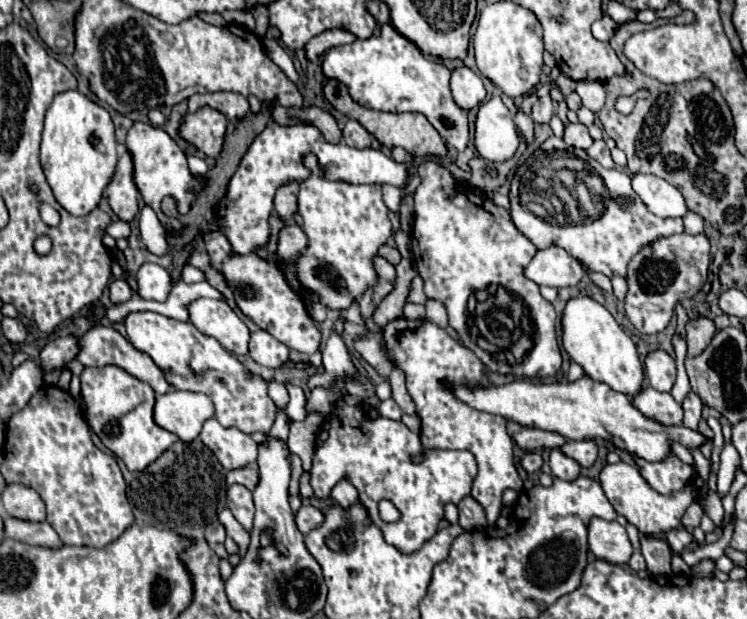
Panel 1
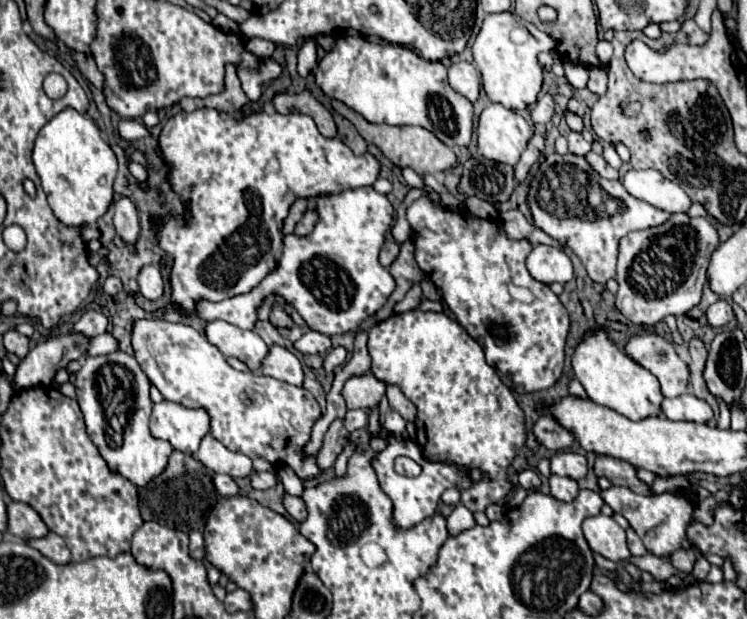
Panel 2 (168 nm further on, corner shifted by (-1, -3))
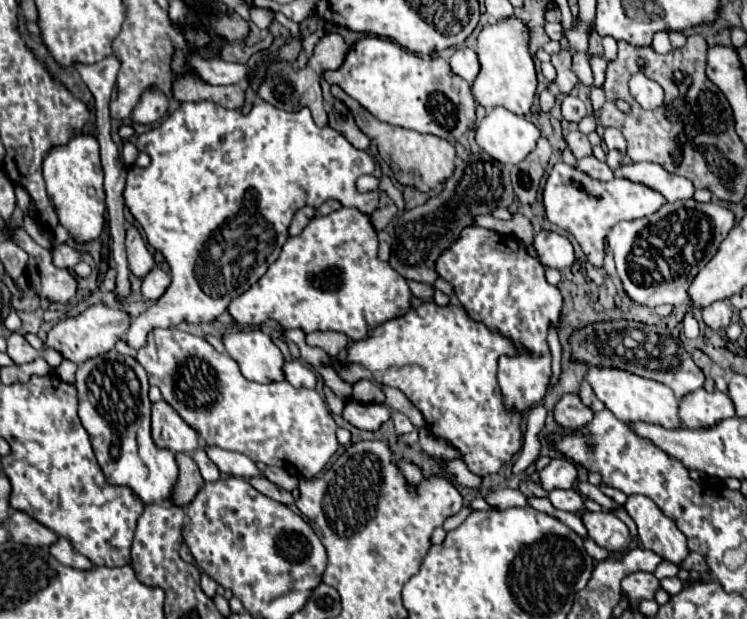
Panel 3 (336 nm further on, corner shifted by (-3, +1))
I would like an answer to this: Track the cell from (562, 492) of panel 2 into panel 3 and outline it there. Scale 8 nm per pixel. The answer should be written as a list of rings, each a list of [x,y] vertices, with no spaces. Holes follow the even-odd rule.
[[[554,489],[554,491],[548,495],[548,499],[550,499],[550,503],[552,503],[556,509],[562,509],[562,511],[578,513],[578,511],[584,509],[580,493],[576,493],[574,489]]]

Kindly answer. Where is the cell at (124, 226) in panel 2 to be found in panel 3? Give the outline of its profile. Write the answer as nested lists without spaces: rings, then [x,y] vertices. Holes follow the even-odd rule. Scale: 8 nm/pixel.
[[[130,227],[126,233],[126,253],[128,253],[128,269],[132,275],[142,279],[144,275],[148,275],[148,271],[152,271],[154,259],[146,249],[146,243],[142,241],[136,227]]]

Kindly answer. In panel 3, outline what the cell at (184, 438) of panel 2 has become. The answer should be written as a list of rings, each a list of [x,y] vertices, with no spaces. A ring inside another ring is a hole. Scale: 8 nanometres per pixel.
[[[166,401],[152,405],[152,439],[156,447],[170,449],[172,453],[192,453],[198,447],[198,433]]]

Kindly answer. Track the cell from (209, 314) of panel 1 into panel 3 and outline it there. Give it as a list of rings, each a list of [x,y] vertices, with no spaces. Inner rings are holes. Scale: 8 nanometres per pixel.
[[[260,329],[228,333],[224,345],[228,355],[240,365],[246,379],[256,383],[284,381],[282,351]]]

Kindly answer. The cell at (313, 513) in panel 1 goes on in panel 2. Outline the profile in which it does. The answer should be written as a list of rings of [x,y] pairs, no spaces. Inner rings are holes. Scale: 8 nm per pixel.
[[[286,495],[286,497],[284,497],[284,507],[286,507],[286,511],[294,517],[296,523],[304,523],[304,521],[306,521],[308,509],[306,509],[306,503],[302,501],[302,497]]]

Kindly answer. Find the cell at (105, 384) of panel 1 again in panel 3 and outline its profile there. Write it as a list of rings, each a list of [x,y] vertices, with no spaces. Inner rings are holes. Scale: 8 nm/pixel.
[[[116,349],[98,355],[94,359],[88,359],[82,363],[76,371],[78,389],[78,415],[84,425],[84,429],[90,435],[90,443],[96,455],[96,461],[110,485],[122,485],[128,487],[144,505],[150,503],[162,503],[168,501],[172,495],[172,487],[178,479],[178,467],[174,461],[174,455],[168,449],[158,449],[150,437],[150,399],[148,399],[148,379],[146,371],[140,367],[140,363],[132,357],[120,355]]]

